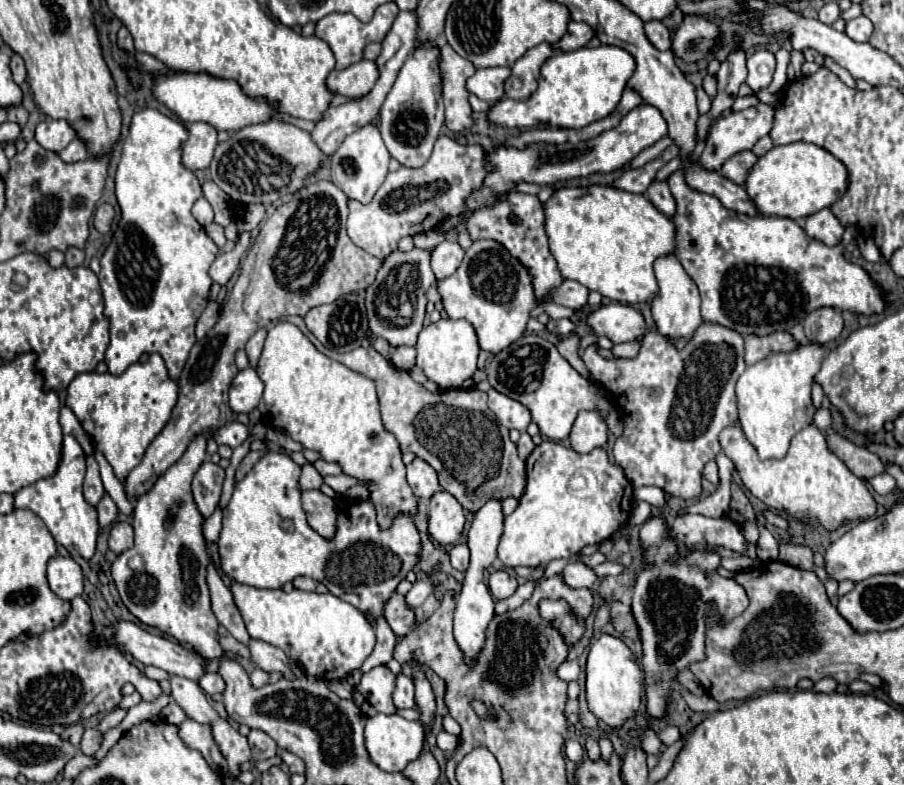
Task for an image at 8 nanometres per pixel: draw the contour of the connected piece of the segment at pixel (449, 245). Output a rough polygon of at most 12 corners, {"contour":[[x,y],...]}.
{"contour":[[441,241],[431,255],[437,281],[455,273],[463,261],[457,241]]}

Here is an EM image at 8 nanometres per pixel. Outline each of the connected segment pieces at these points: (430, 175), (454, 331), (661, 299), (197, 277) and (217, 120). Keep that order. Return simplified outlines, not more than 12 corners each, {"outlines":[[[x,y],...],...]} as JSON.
{"outlines":[[[439,137],[389,173],[347,233],[373,257],[463,211],[485,151]],[[439,319],[417,339],[417,367],[441,389],[477,371],[465,321]],[[675,255],[655,261],[657,331],[677,349],[695,335],[701,297]],[[133,115],[99,273],[121,375],[195,343],[219,249],[183,123]],[[155,75],[155,97],[187,123],[237,131],[273,107],[235,81]]]}

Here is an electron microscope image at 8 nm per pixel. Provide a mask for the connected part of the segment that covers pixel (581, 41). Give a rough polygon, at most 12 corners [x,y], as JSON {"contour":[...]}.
{"contour":[[571,21],[555,49],[575,51],[595,37],[587,23]]}

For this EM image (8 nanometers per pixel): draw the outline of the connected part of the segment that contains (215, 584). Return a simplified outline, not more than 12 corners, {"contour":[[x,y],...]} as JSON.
{"contour":[[209,561],[207,585],[217,621],[243,645],[251,641],[233,595]]}

